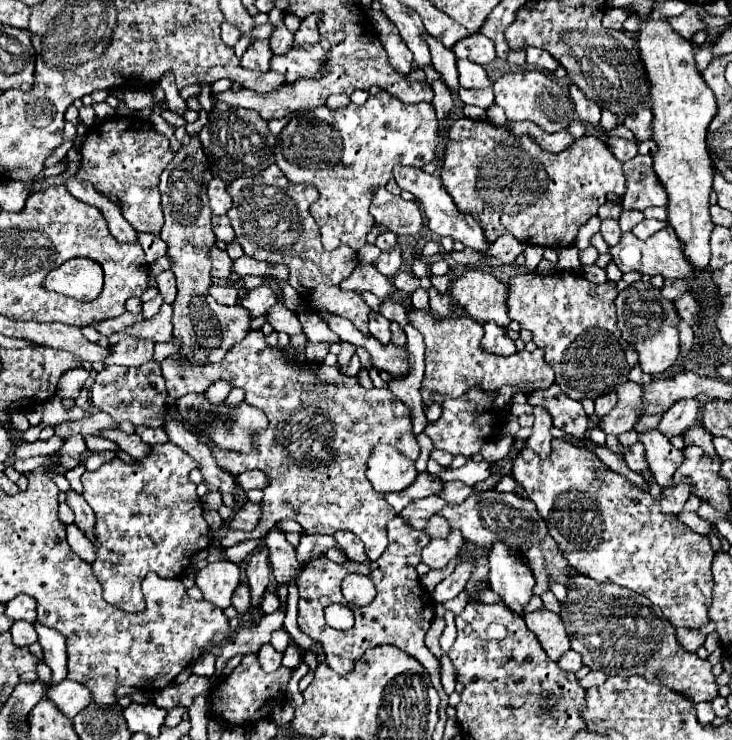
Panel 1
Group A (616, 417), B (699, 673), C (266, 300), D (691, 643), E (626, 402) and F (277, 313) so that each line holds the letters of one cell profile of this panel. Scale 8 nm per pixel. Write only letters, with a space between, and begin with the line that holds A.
A E
B
C
D
F

